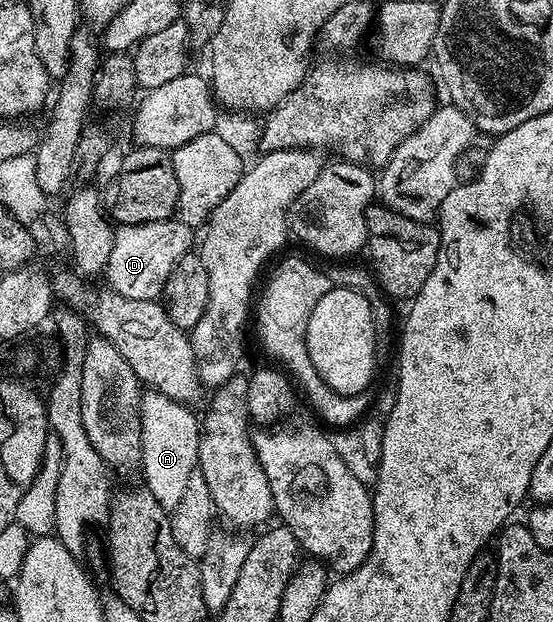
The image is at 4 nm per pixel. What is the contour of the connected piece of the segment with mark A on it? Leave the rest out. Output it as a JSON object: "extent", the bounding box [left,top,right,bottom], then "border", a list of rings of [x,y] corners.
{"extent":[141,390,201,510],"border":[[[154,390],[143,393],[141,402],[141,465],[142,483],[147,492],[161,502],[168,510],[181,502],[185,494],[185,485],[189,482],[189,474],[197,470],[198,440],[201,431],[201,420],[191,413],[186,404],[177,402],[165,394]]]}

